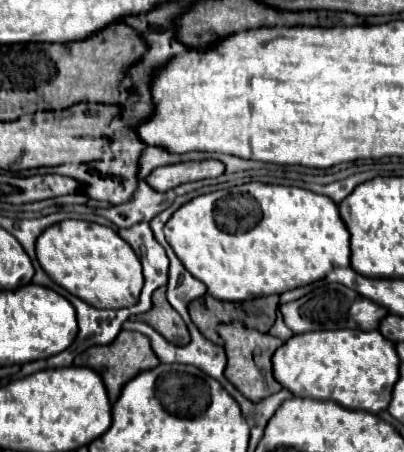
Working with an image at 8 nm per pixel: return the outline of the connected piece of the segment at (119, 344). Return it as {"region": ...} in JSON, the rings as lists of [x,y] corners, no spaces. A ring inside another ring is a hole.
{"region":[[[122,330],[122,332],[118,334],[118,338],[116,338],[112,344],[90,348],[88,352],[84,352],[84,354],[76,360],[76,364],[88,366],[88,368],[92,368],[94,372],[98,372],[98,374],[102,376],[104,386],[106,386],[106,390],[108,390],[108,398],[110,398],[110,402],[114,404],[114,402],[118,400],[120,390],[124,388],[126,382],[130,382],[134,376],[138,376],[138,374],[144,372],[144,370],[156,368],[156,366],[160,364],[160,360],[158,360],[156,354],[152,352],[150,342],[148,342],[148,338],[146,338],[144,334]]]}

